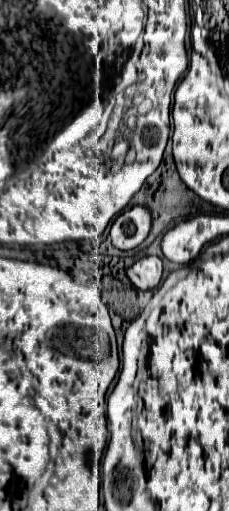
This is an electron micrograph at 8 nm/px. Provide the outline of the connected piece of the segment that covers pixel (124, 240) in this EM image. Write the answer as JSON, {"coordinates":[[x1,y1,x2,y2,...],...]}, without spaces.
{"coordinates":[[135,204,133,208,119,214,111,226,109,238,113,246,119,250,133,250,137,248,151,232,151,210,147,206]]}

